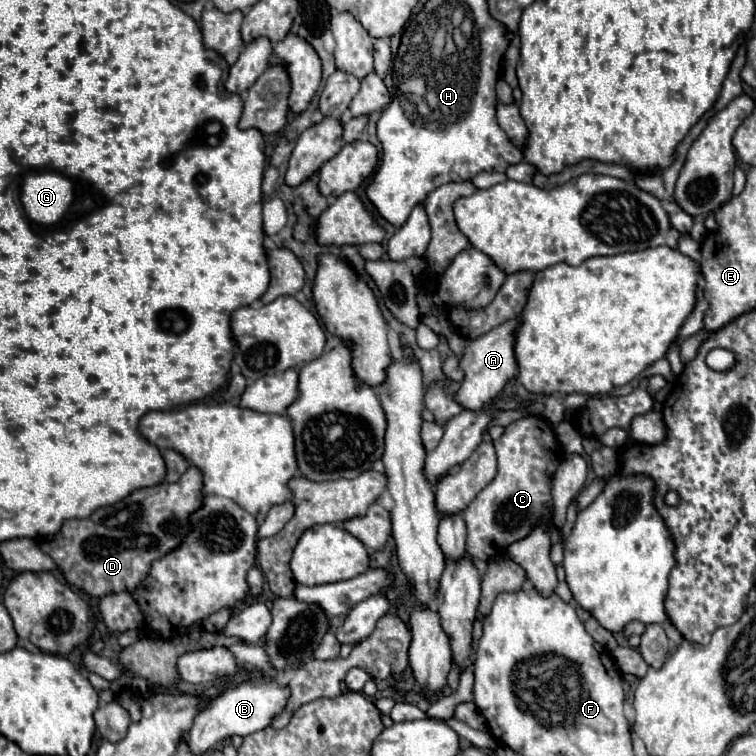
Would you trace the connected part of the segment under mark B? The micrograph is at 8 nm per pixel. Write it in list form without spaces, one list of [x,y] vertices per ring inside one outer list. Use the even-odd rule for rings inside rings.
[[[264,679],[258,683],[242,683],[234,689],[226,689],[222,691],[222,695],[218,695],[218,699],[212,699],[208,707],[204,707],[196,719],[194,725],[186,737],[186,745],[194,755],[204,755],[206,751],[214,749],[216,743],[240,735],[246,737],[254,731],[260,731],[264,727],[270,725],[270,719],[274,715],[278,715],[282,711],[282,707],[286,705],[290,691],[286,685],[278,685],[272,679]]]

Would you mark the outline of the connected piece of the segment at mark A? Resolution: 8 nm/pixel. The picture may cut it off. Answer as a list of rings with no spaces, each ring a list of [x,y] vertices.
[[[514,319],[470,341],[466,351],[460,355],[460,369],[464,371],[464,381],[460,389],[454,393],[454,401],[458,405],[462,405],[468,411],[478,411],[486,407],[492,399],[498,397],[504,385],[516,375],[516,357],[514,357],[514,329],[516,327],[518,327],[518,321]]]

